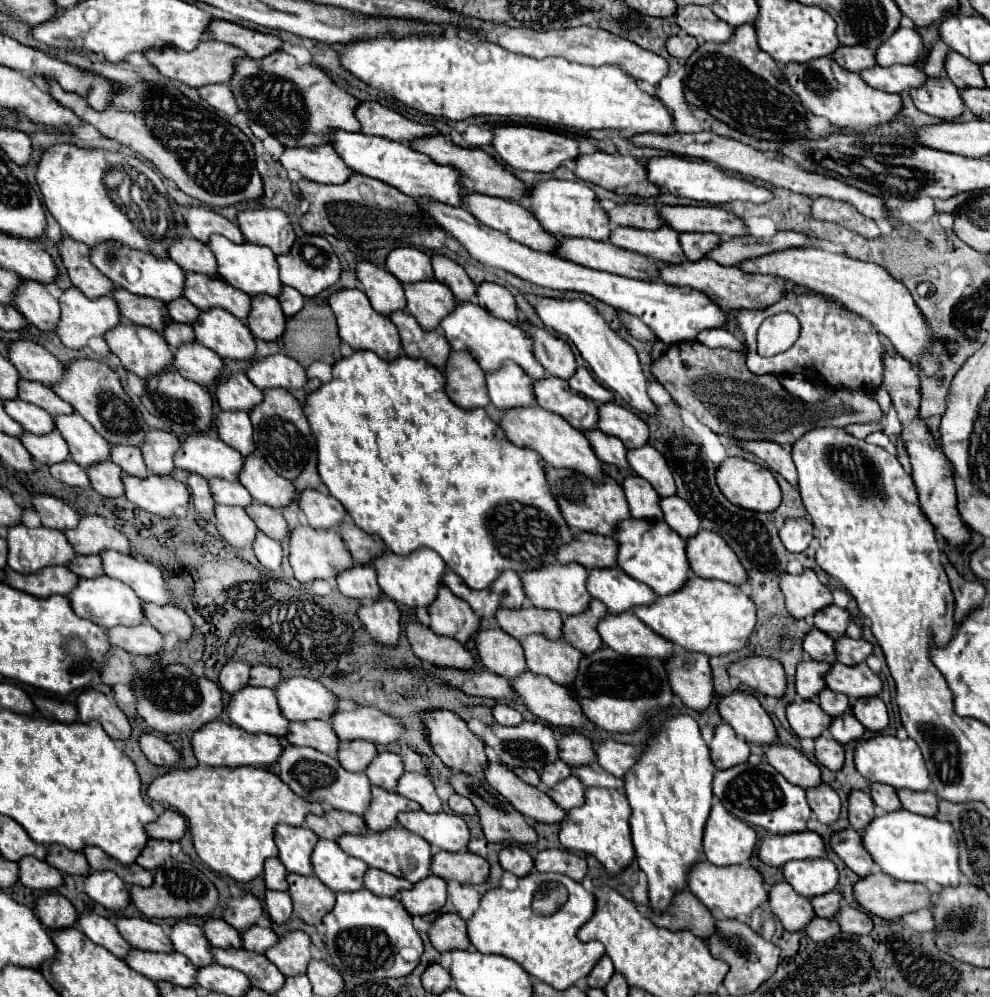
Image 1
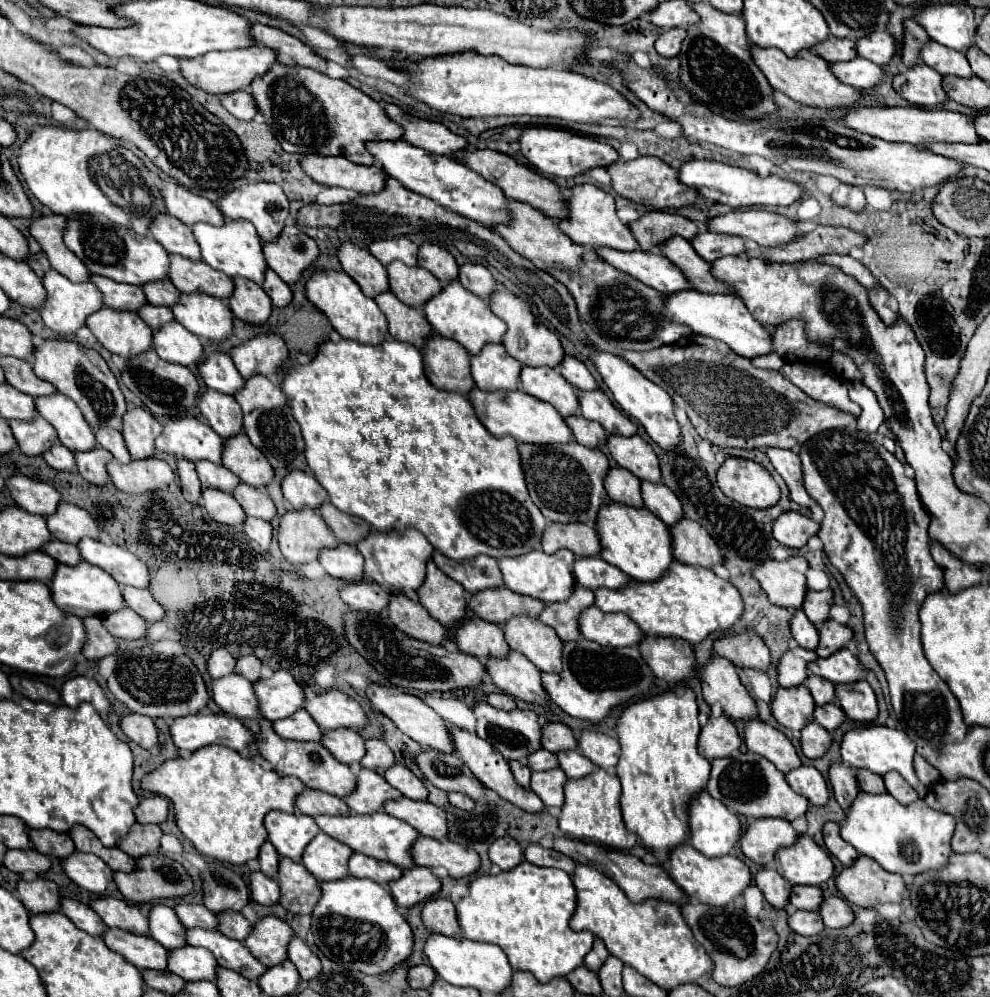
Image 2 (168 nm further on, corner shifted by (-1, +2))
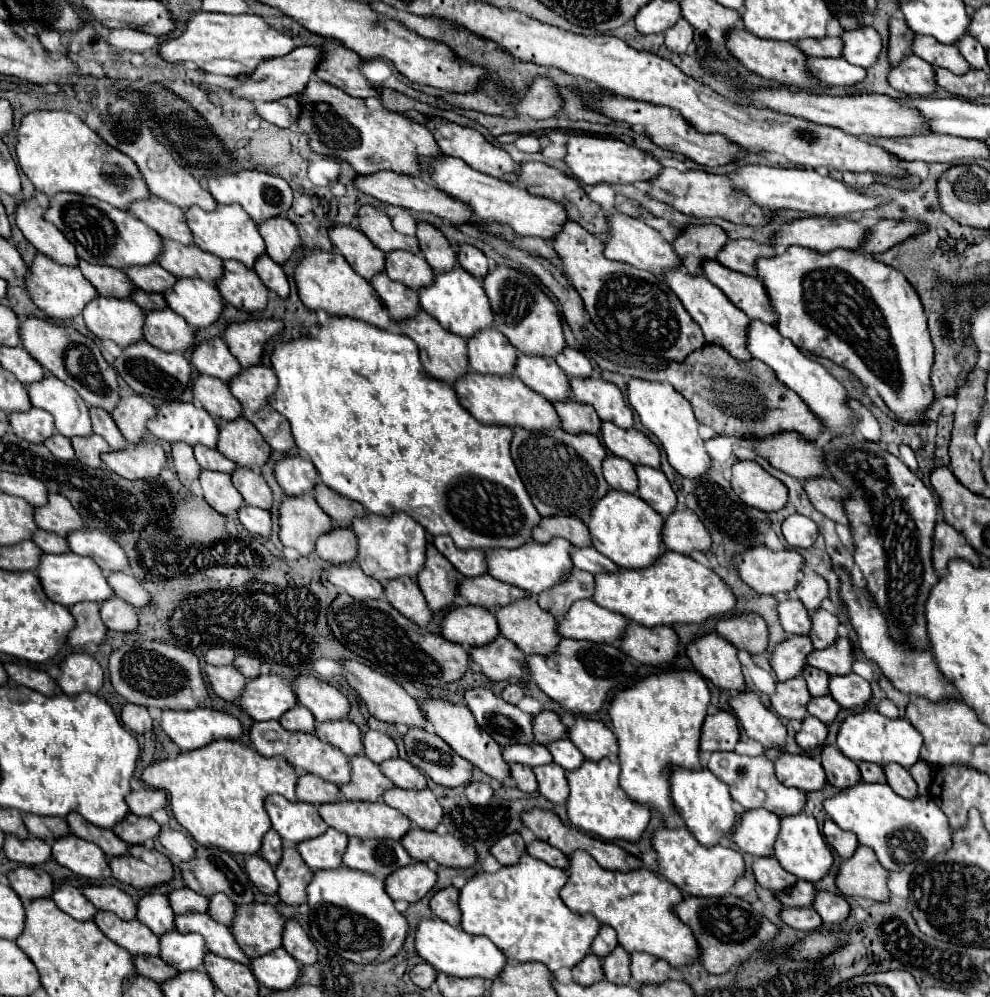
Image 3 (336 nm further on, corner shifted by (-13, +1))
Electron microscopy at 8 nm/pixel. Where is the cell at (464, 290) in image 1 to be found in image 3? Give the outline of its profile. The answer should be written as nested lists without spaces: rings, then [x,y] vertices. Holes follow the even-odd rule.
[[[418,223],[418,231],[416,237],[422,245],[422,253],[428,261],[428,265],[436,271],[436,273],[446,273],[452,271],[458,263],[458,257],[452,249],[452,245],[446,241],[446,237],[432,225],[428,223]]]

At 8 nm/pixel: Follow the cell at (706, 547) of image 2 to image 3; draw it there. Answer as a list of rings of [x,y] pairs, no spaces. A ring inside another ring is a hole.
[[[690,509],[674,511],[666,517],[664,525],[664,543],[682,555],[690,555],[694,551],[708,553],[712,547],[712,537],[704,523]]]

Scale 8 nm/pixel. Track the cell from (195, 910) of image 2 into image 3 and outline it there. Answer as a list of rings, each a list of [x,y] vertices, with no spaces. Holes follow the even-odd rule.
[[[178,889],[168,895],[170,905],[176,915],[188,915],[188,913],[206,913],[208,899],[194,893],[192,889]]]

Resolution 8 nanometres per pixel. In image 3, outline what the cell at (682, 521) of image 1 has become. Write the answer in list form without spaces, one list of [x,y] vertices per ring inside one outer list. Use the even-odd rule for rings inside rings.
[[[636,467],[638,473],[638,495],[652,507],[656,509],[662,517],[668,517],[668,513],[672,513],[672,509],[676,509],[676,493],[672,491],[670,481],[666,479],[666,475],[660,469],[652,469],[652,467]]]

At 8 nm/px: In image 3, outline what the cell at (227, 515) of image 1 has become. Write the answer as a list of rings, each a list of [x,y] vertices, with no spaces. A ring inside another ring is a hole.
[[[202,471],[200,485],[204,489],[204,499],[220,515],[234,515],[244,505],[244,499],[240,497],[238,489],[232,485],[232,481],[226,473]]]

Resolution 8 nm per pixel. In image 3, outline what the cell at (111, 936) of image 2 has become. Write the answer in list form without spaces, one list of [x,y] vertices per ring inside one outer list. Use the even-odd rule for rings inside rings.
[[[104,911],[96,915],[96,925],[108,939],[128,949],[134,957],[138,955],[160,957],[160,939],[146,925],[138,921],[122,921],[114,913]]]

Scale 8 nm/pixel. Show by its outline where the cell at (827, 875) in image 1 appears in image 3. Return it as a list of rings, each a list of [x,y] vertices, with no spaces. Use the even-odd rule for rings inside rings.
[[[802,811],[798,815],[782,819],[782,829],[780,829],[780,837],[776,839],[776,853],[774,853],[774,857],[780,861],[780,865],[788,873],[796,875],[798,879],[810,881],[810,883],[816,883],[822,877],[826,877],[828,871],[834,865],[832,849],[826,845],[824,835],[822,835],[814,815],[808,813],[808,811]]]

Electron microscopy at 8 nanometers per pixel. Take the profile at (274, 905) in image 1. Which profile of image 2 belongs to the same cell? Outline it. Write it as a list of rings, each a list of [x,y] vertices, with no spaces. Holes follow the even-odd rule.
[[[252,872],[250,874],[250,896],[258,902],[258,904],[276,904],[280,898],[280,888],[278,882],[274,878],[264,876],[262,872]]]

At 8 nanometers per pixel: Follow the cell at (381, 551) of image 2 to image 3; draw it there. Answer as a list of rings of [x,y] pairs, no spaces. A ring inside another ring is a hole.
[[[368,513],[366,519],[356,519],[352,523],[352,529],[358,537],[360,549],[358,549],[358,565],[362,571],[380,583],[388,583],[398,577],[412,577],[424,569],[426,565],[426,531],[418,521],[412,521],[412,517],[404,513],[396,513],[396,517],[376,517],[374,513]]]

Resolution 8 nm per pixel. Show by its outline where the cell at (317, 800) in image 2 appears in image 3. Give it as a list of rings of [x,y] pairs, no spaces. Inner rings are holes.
[[[302,775],[296,785],[296,797],[298,797],[298,801],[304,801],[310,805],[338,803],[340,801],[340,787],[332,785],[330,781],[324,781],[322,777]]]

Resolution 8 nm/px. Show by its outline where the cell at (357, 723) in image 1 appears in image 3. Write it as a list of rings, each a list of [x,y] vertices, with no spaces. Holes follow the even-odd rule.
[[[306,675],[296,679],[296,697],[298,703],[312,711],[316,721],[340,721],[348,719],[350,713],[350,701],[344,693],[340,693],[336,687]]]

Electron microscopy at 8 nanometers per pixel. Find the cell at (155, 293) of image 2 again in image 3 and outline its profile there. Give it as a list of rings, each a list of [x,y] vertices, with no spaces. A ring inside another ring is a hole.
[[[148,265],[148,269],[128,269],[126,275],[132,277],[136,287],[144,289],[146,293],[166,293],[176,283],[176,277],[172,277],[172,273],[160,265]]]

